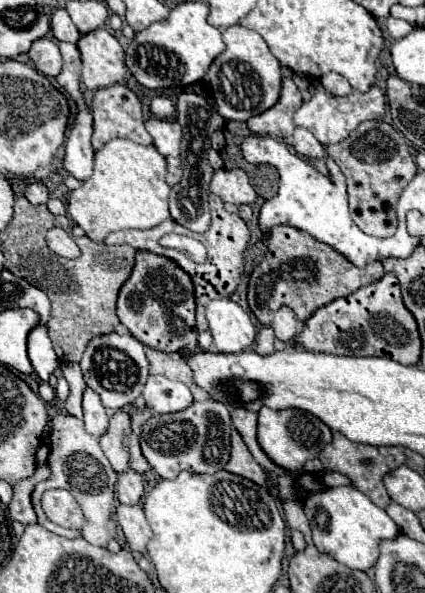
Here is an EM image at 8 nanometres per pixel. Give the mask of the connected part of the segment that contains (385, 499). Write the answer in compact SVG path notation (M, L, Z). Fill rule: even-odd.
M334 431L334 441L330 445L326 445L320 451L320 461L324 471L338 471L342 475L346 475L350 479L350 485L358 491L362 491L372 503L376 503L378 507L386 509L390 503L390 497L384 489L384 475L394 471L396 467L406 463L406 455L402 447L372 447L372 445L362 445L362 443L352 443L348 441L342 433Z

